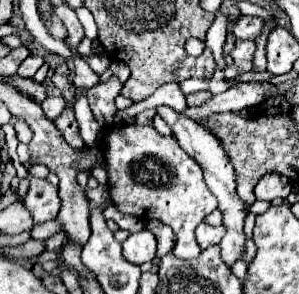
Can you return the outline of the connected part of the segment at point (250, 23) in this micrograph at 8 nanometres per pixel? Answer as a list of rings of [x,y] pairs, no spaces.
[[[239,16],[237,22],[233,24],[231,32],[235,34],[235,38],[241,38],[241,40],[255,40],[259,36],[263,28],[263,20],[257,18],[257,16]]]

